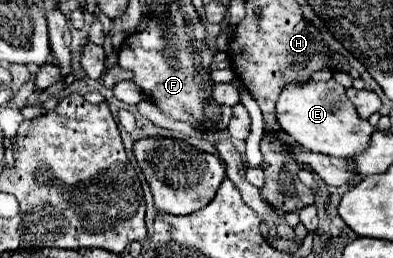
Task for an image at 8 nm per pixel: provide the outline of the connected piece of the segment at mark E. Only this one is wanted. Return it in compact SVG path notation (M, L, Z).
M335 80L289 84L279 96L277 120L283 132L287 132L303 148L335 158L359 156L359 152L367 150L367 142L373 134L373 126L355 112L355 106L345 96L345 88Z

